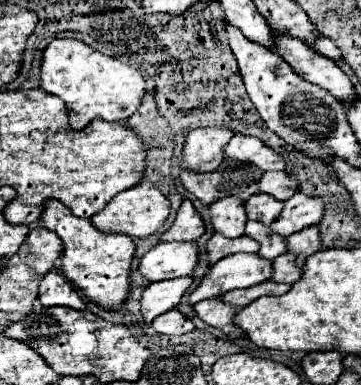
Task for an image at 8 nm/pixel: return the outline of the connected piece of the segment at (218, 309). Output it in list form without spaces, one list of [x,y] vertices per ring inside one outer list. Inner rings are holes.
[[[221,297],[197,303],[195,311],[197,311],[199,319],[203,319],[205,323],[209,323],[211,327],[221,329],[225,335],[241,335],[243,333],[241,329],[237,331],[237,325],[233,321],[233,317],[237,313],[237,307],[233,307],[229,303],[223,303]]]

